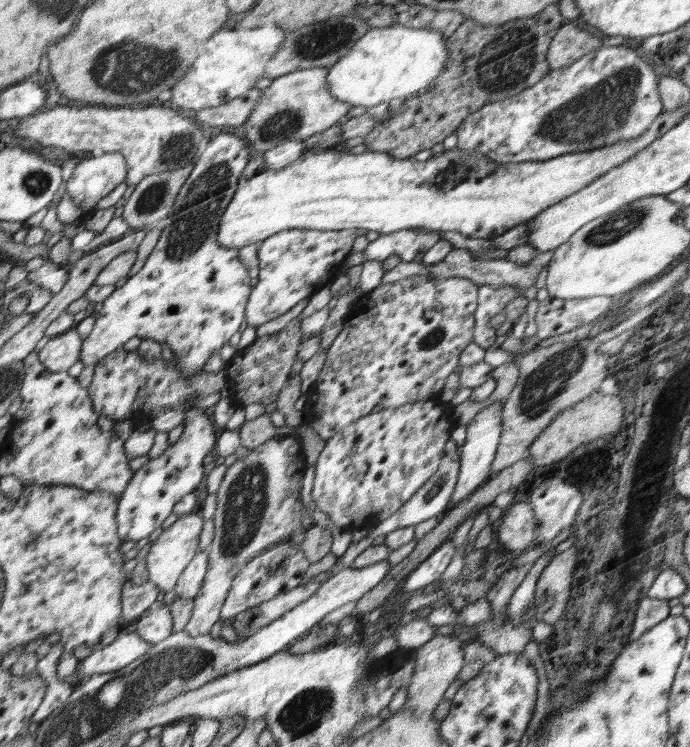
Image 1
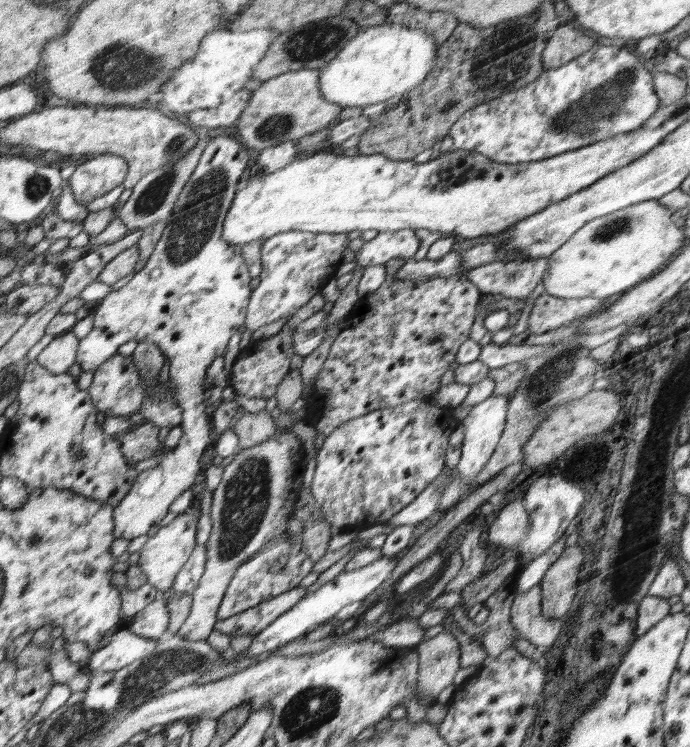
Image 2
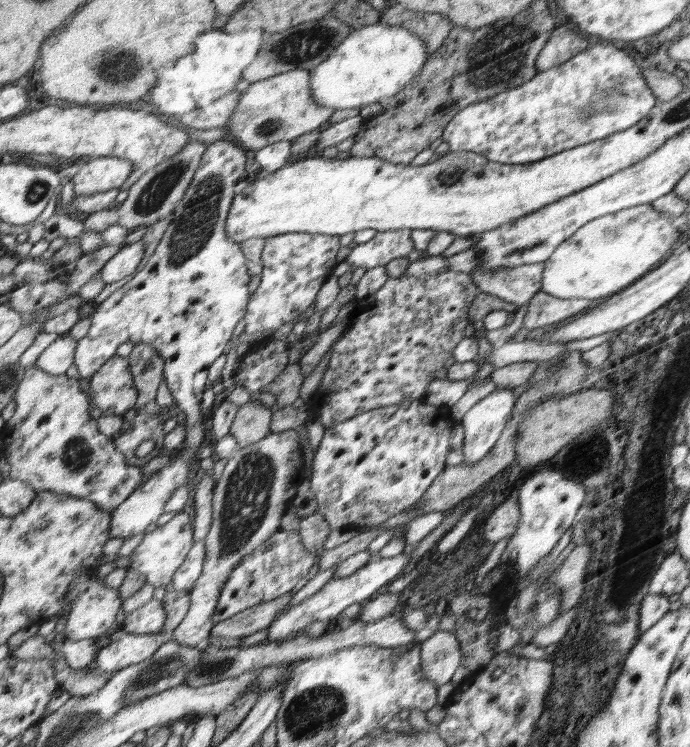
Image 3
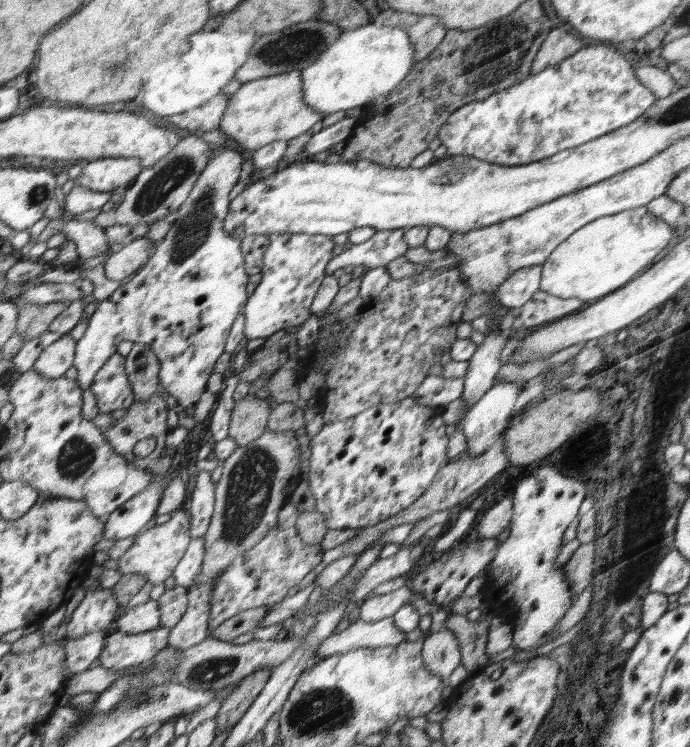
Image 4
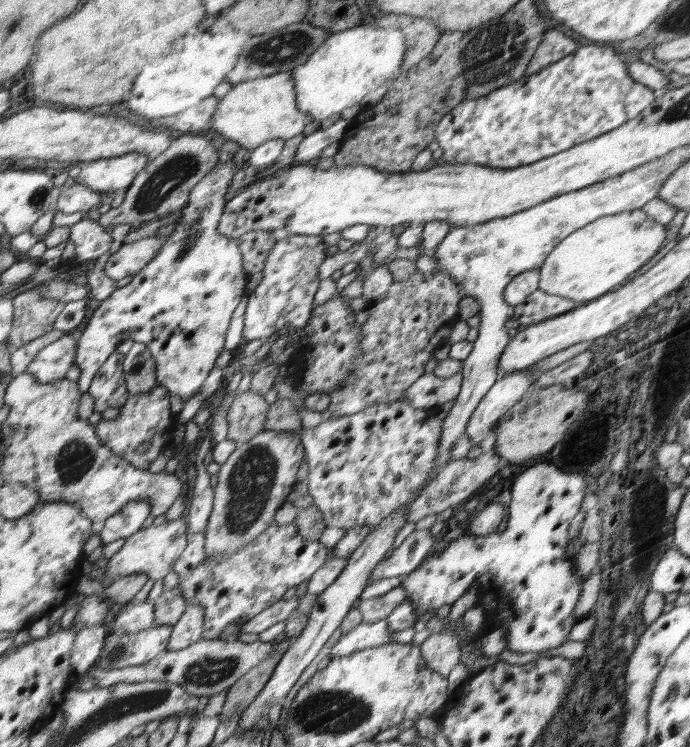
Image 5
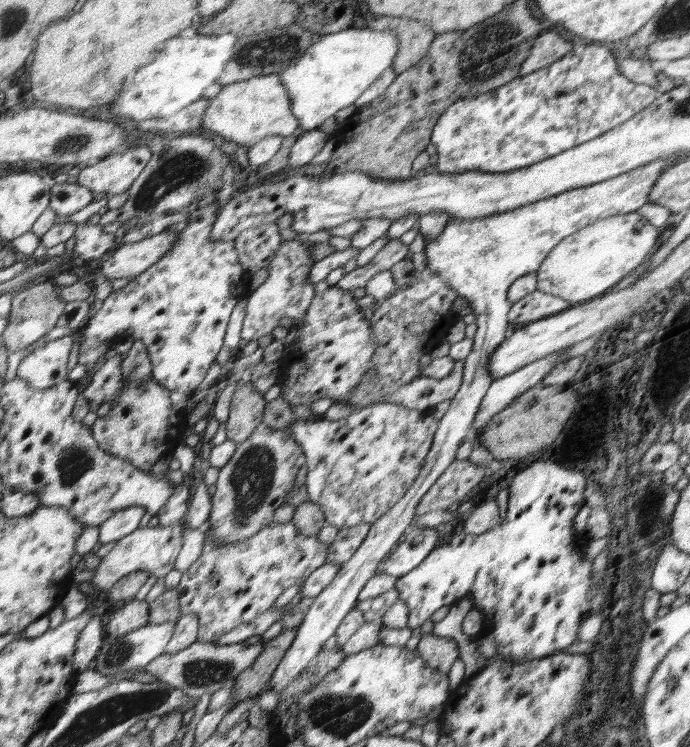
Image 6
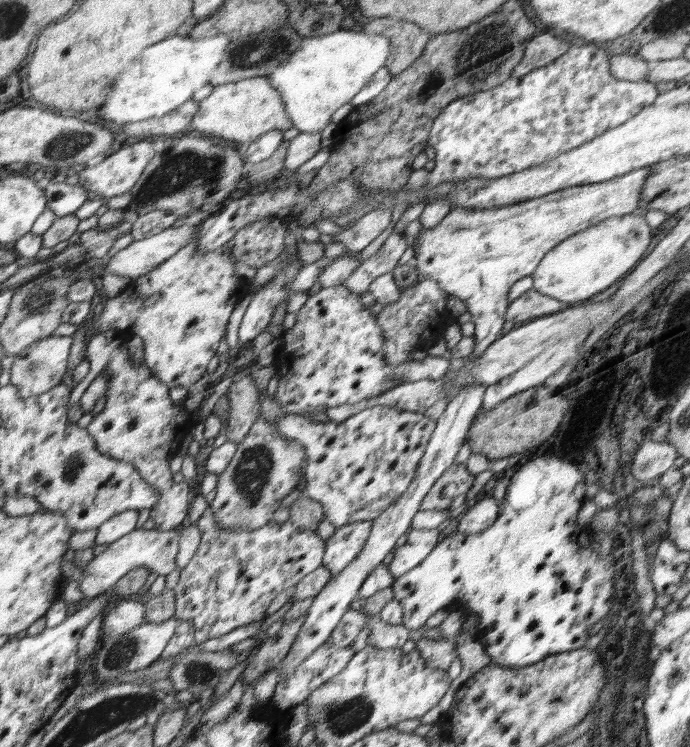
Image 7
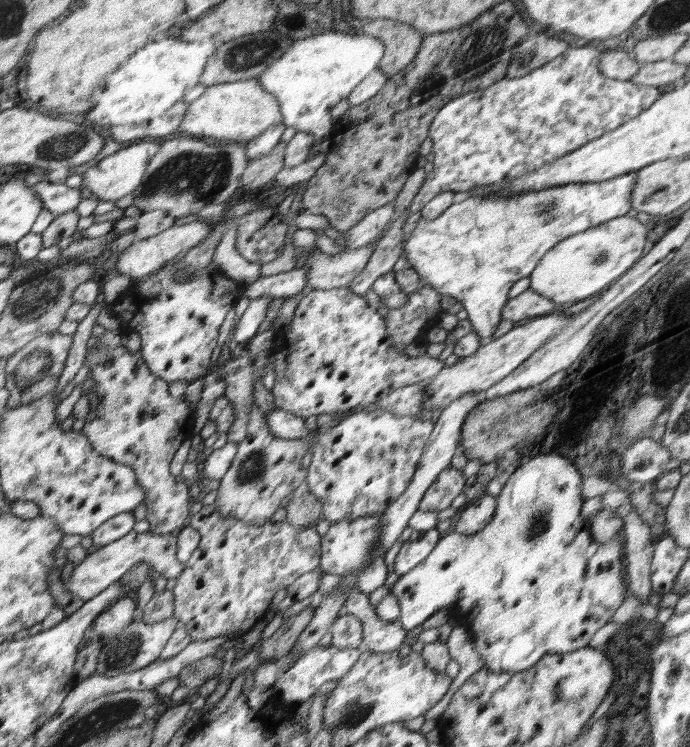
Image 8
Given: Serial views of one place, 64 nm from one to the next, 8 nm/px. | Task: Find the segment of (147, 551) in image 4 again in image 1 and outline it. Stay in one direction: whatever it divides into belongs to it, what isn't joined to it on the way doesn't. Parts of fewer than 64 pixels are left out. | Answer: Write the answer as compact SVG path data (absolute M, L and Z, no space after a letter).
M187 514L179 516L177 521L163 530L160 536L152 542L150 550L147 552L146 570L148 570L149 581L156 584L160 591L172 591L178 584L183 570L187 568L192 557L199 552L199 538L203 527L203 517L198 514Z

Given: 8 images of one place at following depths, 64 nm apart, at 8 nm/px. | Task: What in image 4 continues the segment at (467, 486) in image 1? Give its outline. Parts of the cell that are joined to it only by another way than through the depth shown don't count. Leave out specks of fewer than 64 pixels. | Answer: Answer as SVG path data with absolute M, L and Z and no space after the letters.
M522 381L495 383L491 390L471 406L462 418L470 457L480 456L504 432L509 416L522 392Z

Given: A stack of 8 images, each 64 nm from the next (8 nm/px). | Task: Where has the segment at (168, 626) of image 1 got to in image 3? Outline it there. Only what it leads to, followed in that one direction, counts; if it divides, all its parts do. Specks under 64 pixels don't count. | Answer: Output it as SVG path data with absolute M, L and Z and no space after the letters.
M150 600L148 604L123 615L119 628L129 634L158 634L167 624L167 610L162 600Z

